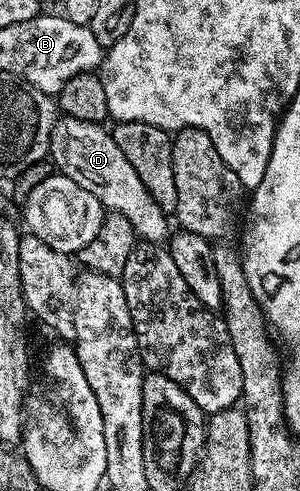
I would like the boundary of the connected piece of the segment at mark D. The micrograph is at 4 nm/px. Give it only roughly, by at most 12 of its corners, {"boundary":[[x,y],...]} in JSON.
{"boundary":[[58,118],[56,172],[164,244],[170,220],[106,126]]}

